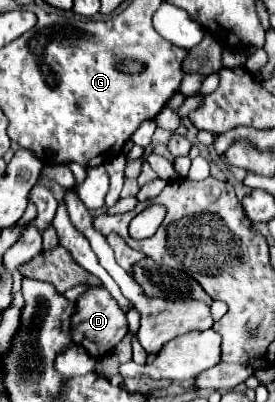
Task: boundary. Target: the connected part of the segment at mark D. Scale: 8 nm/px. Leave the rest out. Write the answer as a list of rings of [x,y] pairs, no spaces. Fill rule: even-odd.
[[[105,287],[91,289],[83,293],[75,303],[75,315],[73,315],[73,341],[75,345],[85,347],[85,351],[91,357],[103,357],[113,349],[129,331],[129,323],[125,313],[119,309],[117,301],[111,297],[111,293]]]

